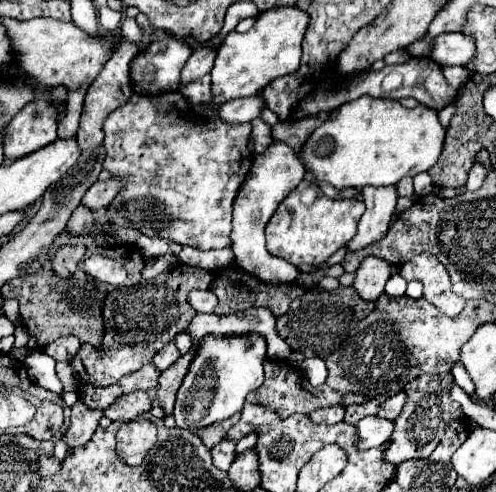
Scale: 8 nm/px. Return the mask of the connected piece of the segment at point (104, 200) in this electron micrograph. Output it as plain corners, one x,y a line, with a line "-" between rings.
116,179
96,181
96,183
86,191
86,195
82,197
82,203
80,203
80,205
90,207
90,209
108,207
120,189
122,189
122,181
116,181

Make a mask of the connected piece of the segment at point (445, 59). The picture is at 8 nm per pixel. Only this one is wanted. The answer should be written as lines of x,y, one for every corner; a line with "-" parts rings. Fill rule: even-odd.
442,33
434,41
430,57
442,65
466,67
466,63
470,63
470,59
474,59
474,41
470,39
470,35

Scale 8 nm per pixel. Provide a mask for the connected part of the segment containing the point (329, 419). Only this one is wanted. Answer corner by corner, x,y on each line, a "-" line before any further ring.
334,405
334,407
324,407
324,409
316,409
310,413
310,419
314,423
322,423
322,425
332,425
332,423
340,423
344,419
344,407
342,405

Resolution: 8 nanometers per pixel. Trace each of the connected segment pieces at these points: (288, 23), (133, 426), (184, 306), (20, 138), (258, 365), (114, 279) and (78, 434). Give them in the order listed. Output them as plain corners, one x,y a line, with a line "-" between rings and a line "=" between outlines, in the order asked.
274,7
270,11
262,11
256,17
256,23
250,31
238,33
232,31
226,35
224,43
220,45
214,61
212,75
212,93
214,93
214,105
220,105
224,101
236,99
236,97
252,97
260,93
272,79
290,75
298,71
300,67
300,55
302,55
302,39
308,29
310,15
298,7
=
134,419
128,423
122,423
118,431
118,457
130,465
136,467
146,459
146,451
154,447
156,443
156,425
150,419
=
178,265
164,271
152,281
140,281
134,287
120,287
112,291
104,301
106,337
102,341
102,357
92,345
82,345
72,365
84,383
106,387
118,383
120,377
138,371
166,345
170,339
186,329
196,311
188,305
188,293
194,289
208,289
210,273
198,267
=
50,99
28,103
4,131
4,157
20,159
58,139
56,123
56,109
=
242,333
242,335
204,335
198,341
198,347
194,351
194,359
190,363
190,369
176,393
176,405
174,405
174,419
180,429
196,431
200,427
212,425
216,421
224,421
236,413
240,413
244,399
250,391
258,389
264,381
264,361
268,359
266,353
266,339
260,333
=
94,255
94,257
86,259
84,269
92,277
96,277
100,281
106,281
106,283
112,283
112,285
124,285
124,281
126,281
124,267
118,261
102,257
102,255
=
76,401
72,407
72,423
64,435
64,441
68,447
82,447
82,443
88,443
92,433
96,431
100,421
100,411
98,409
88,409
86,403

